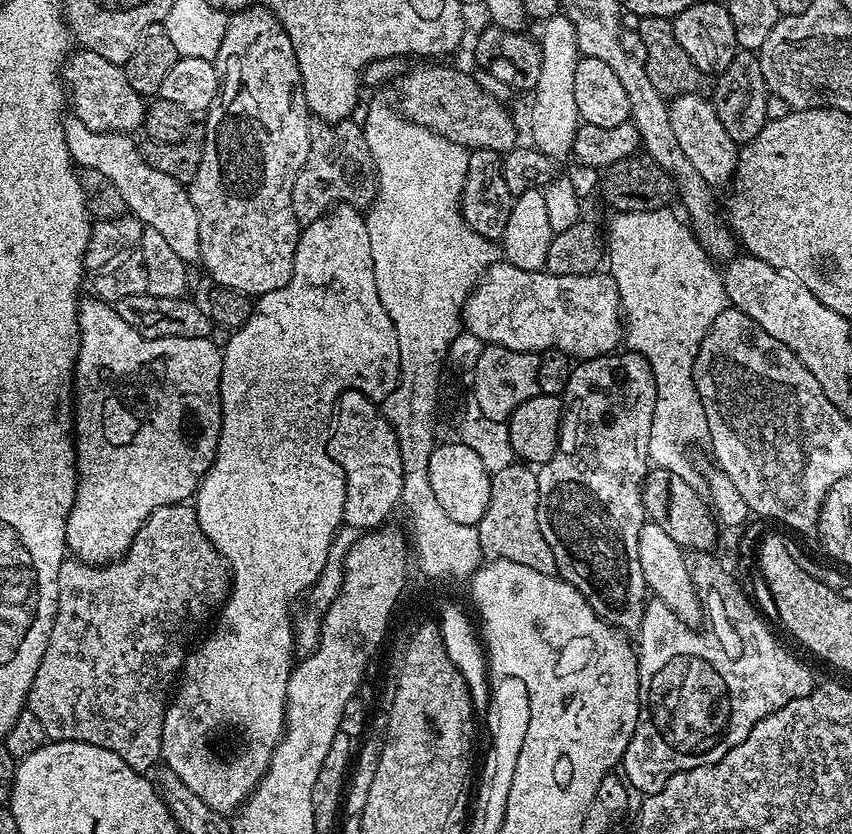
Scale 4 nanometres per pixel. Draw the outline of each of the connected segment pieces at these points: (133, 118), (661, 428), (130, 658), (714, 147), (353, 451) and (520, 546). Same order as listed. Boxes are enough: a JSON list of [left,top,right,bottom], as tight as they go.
[[62,50,145,134],[606,208,729,481],[26,502,229,774],[668,92,739,186],[326,392,404,534],[477,462,557,576]]

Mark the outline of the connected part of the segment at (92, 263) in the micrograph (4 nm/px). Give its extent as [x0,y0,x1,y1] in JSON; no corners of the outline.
[84,214,146,302]

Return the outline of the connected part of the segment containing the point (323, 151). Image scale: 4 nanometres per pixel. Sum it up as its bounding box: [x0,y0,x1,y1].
[292,118,376,225]

